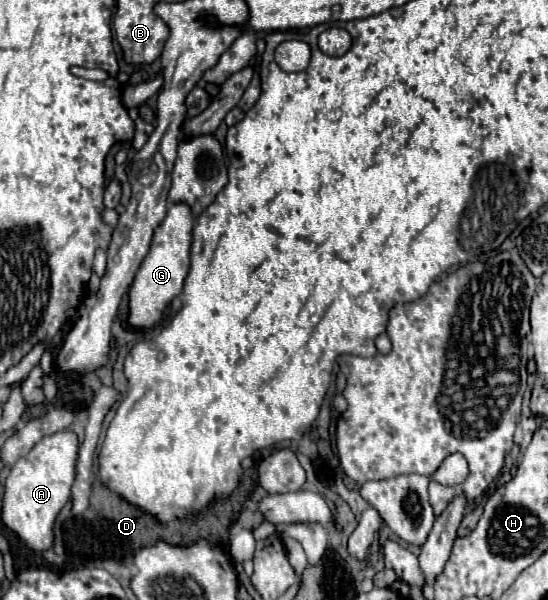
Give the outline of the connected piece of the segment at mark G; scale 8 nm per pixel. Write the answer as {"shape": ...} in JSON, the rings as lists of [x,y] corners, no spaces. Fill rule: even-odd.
{"shape":[[[174,204],[168,208],[166,218],[158,224],[152,236],[150,252],[140,264],[134,282],[128,292],[128,318],[126,324],[138,330],[150,329],[163,319],[164,308],[182,292],[184,278],[188,276],[186,260],[190,258],[190,244],[192,244],[192,226],[194,216],[186,204]]]}

